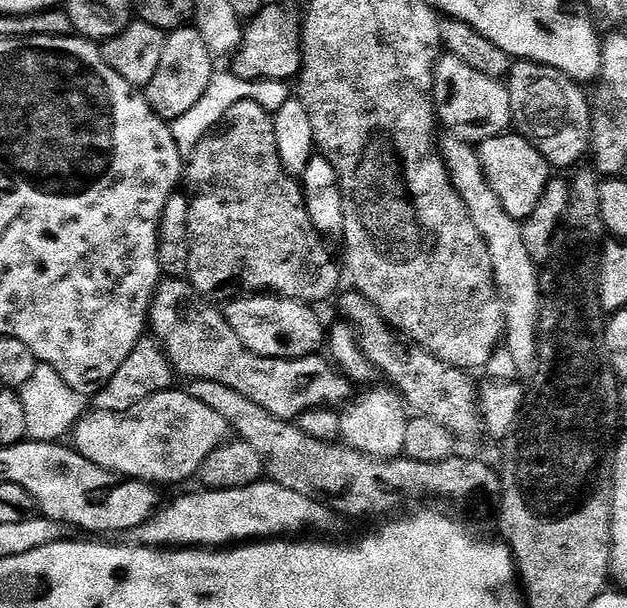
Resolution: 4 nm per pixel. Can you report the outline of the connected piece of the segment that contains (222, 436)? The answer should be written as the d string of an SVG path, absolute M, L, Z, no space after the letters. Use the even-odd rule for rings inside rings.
M177 390L155 393L135 405L135 409L118 415L98 410L86 414L71 432L72 446L87 461L95 461L95 465L128 479L154 485L192 480L199 465L226 442L230 430L215 409L207 409L203 401L195 401L188 390Z

